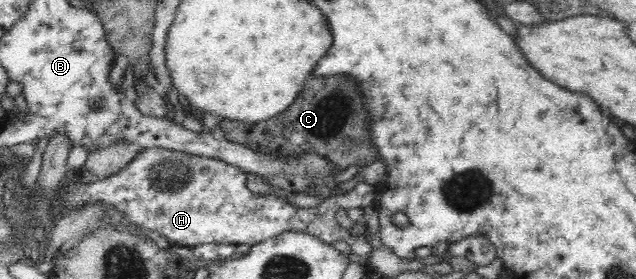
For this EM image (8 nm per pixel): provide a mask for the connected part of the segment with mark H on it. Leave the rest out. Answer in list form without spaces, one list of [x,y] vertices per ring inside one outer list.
[[[145,148],[127,163],[119,173],[105,177],[94,182],[83,182],[81,174],[77,179],[69,182],[62,189],[60,198],[56,204],[63,209],[71,209],[77,205],[83,205],[87,201],[99,200],[103,203],[114,205],[117,211],[123,211],[128,215],[131,223],[141,227],[157,231],[159,235],[166,237],[170,246],[183,246],[193,248],[207,243],[248,243],[251,246],[265,241],[267,238],[278,236],[284,231],[303,232],[321,238],[324,242],[332,244],[334,241],[346,241],[354,253],[367,260],[371,257],[373,247],[365,235],[353,236],[348,229],[341,227],[335,220],[335,213],[341,209],[361,207],[362,209],[377,199],[375,186],[365,182],[359,182],[346,194],[331,195],[315,207],[299,208],[288,201],[279,199],[276,195],[257,195],[246,184],[246,173],[235,165],[215,158],[192,155],[187,152],[165,150],[164,148]]]

